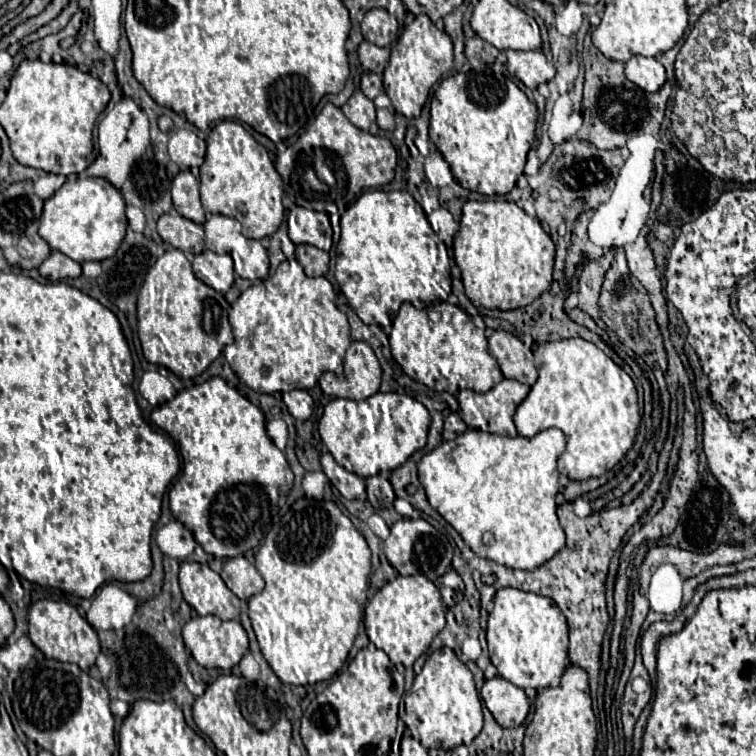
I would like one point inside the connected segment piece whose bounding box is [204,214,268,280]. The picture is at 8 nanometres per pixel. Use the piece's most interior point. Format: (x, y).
(224, 235)

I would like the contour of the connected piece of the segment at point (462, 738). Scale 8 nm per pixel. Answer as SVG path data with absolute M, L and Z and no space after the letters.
M438 648L428 656L404 702L406 710L412 710L416 716L406 712L402 721L407 728L418 725L418 737L413 738L418 739L428 750L450 750L460 744L470 744L482 730L482 704L472 680L472 672L458 660L458 656L450 648Z

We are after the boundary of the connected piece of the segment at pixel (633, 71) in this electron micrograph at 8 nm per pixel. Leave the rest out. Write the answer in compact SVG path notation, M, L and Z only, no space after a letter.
M632 56L626 62L626 78L644 92L658 92L666 82L666 70L656 58Z

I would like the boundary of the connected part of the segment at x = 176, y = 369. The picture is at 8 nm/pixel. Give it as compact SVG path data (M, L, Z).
M182 250L164 252L156 260L156 264L148 270L138 294L138 336L140 336L144 358L152 364L166 366L182 380L200 376L222 354L224 346L234 342L234 334L228 324L228 308L230 304L224 300L220 292L212 290L210 286L206 286L202 280L194 276L192 266Z

